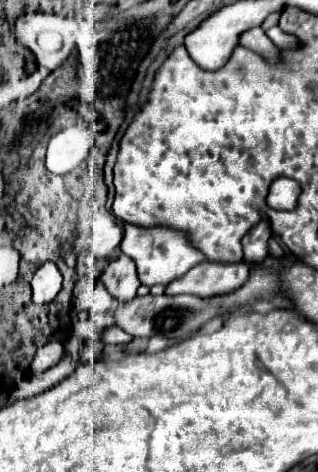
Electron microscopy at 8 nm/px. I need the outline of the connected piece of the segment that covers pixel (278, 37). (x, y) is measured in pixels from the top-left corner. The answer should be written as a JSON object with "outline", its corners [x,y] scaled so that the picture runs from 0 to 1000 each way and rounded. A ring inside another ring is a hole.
{"outline":[[[865,55],[865,59],[852,59],[852,64],[840,64],[833,68],[852,85],[858,85],[858,93],[865,97],[877,97],[877,102],[896,102],[896,106],[934,106],[947,93],[940,93],[940,85],[934,81],[921,81],[915,72],[896,72],[877,55]]]}

